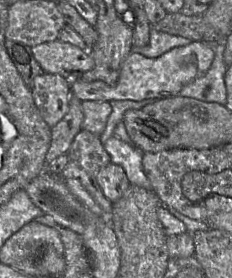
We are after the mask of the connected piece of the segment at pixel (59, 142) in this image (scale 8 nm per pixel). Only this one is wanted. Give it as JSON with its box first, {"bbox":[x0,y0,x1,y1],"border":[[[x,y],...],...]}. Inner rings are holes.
{"bbox":[46,94,84,164],"border":[[[72,94],[67,114],[51,128],[51,144],[46,154],[47,164],[60,155],[68,154],[76,135],[82,130],[84,114],[81,103],[82,101]]]}

